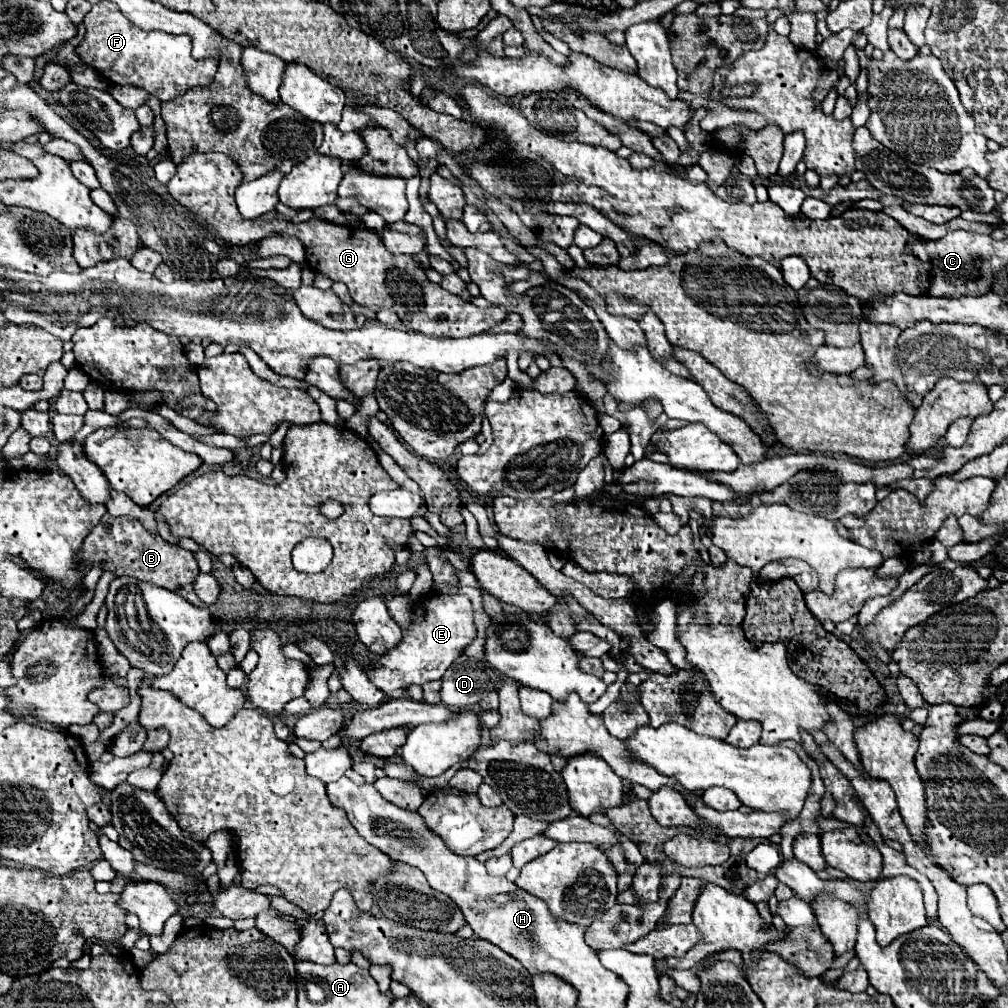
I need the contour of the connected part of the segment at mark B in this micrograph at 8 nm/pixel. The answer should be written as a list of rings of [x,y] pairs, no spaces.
[[[106,513],[102,517],[102,521],[86,537],[84,549],[82,549],[82,559],[90,561],[90,563],[104,561],[106,563],[104,569],[112,571],[114,575],[130,575],[140,581],[150,581],[158,587],[178,593],[180,597],[190,601],[194,607],[210,609],[210,605],[206,605],[204,601],[198,599],[198,595],[194,593],[194,587],[192,587],[192,583],[200,575],[194,555],[178,545],[166,543],[162,537],[150,537],[150,533],[146,533],[142,523],[134,521],[132,517],[110,517]]]

